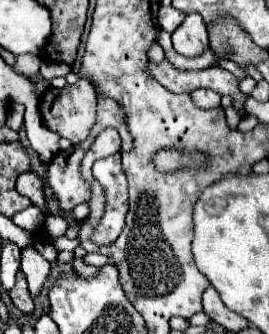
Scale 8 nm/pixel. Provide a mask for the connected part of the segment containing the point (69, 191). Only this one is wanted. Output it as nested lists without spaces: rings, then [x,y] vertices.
[[[86,143],[76,145],[74,153],[68,155],[68,167],[48,167],[48,187],[54,191],[66,213],[90,197],[90,187],[76,187],[76,183],[84,183],[78,169],[86,149]]]

